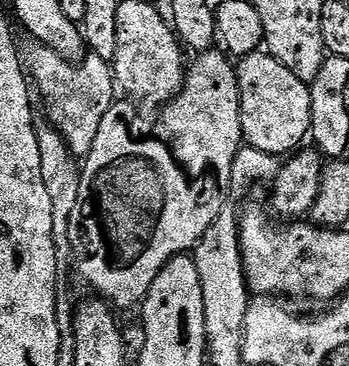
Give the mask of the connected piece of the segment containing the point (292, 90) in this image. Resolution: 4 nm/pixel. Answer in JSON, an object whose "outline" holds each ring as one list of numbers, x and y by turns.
{"outline":[[264,50,243,57,238,64,238,75,245,141,271,156,284,158,295,153,312,131,311,87]]}

